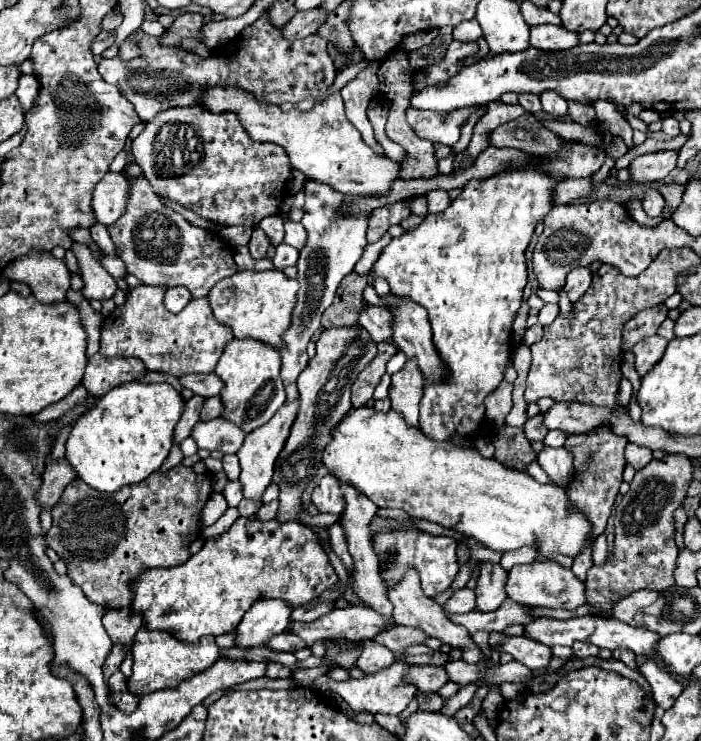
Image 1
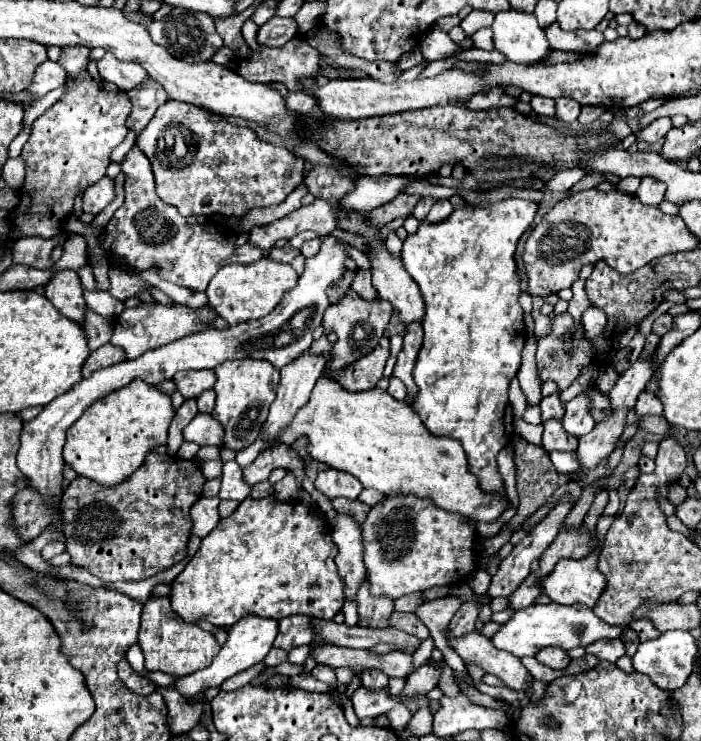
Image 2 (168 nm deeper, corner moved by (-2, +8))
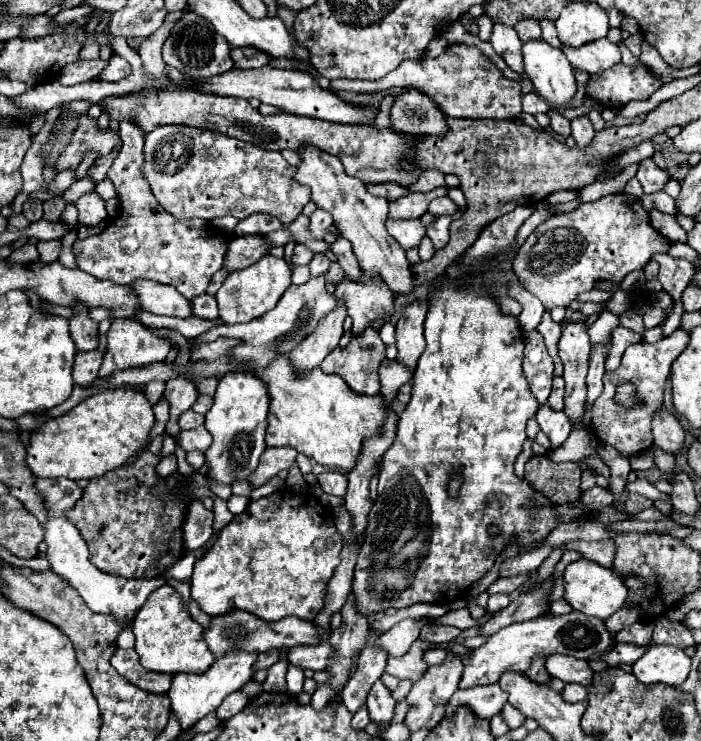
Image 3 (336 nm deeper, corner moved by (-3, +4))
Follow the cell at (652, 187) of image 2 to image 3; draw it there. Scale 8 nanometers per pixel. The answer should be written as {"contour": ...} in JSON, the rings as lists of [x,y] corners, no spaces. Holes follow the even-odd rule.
{"contour":[[[646,158],[638,164],[638,174],[636,178],[640,180],[642,188],[646,194],[652,194],[652,192],[658,192],[658,190],[664,190],[664,184],[668,182],[668,172],[660,170],[652,158]]]}

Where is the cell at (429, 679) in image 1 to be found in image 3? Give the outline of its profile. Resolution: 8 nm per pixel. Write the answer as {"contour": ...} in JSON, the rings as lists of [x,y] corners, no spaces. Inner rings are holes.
{"contour":[[[328,644],[316,646],[294,646],[288,650],[288,664],[310,670],[324,670],[328,666],[328,656],[332,656],[332,648]]]}

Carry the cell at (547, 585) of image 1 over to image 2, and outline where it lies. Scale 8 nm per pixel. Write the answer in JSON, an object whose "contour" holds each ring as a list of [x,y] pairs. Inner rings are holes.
{"contour":[[[591,552],[581,560],[559,560],[555,568],[537,582],[541,594],[557,604],[579,602],[593,608],[605,584],[603,574],[595,570],[597,554],[599,552]]]}

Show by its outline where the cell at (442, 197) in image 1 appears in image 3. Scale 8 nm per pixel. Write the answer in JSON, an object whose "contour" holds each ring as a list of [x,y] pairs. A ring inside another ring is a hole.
{"contour":[[[440,216],[432,224],[428,224],[428,238],[432,240],[436,250],[440,250],[448,244],[448,226],[450,226],[450,222],[452,222],[450,216]]]}

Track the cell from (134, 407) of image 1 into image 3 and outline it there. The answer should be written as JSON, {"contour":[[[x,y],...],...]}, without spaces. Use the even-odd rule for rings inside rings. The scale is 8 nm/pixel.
{"contour":[[[132,388],[106,390],[94,394],[58,418],[48,418],[30,432],[26,446],[26,466],[36,478],[70,478],[92,480],[112,468],[120,468],[148,440],[154,424],[152,404]]]}

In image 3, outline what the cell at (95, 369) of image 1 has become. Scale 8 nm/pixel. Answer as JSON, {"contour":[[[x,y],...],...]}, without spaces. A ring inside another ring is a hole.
{"contour":[[[76,352],[76,362],[74,362],[74,384],[90,384],[96,380],[96,374],[100,370],[104,352]]]}

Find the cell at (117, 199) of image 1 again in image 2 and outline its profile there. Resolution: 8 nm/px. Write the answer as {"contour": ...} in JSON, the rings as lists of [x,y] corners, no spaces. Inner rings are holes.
{"contour":[[[103,176],[103,180],[95,182],[83,194],[83,212],[95,216],[113,200],[115,200],[115,180],[111,180],[109,176]]]}

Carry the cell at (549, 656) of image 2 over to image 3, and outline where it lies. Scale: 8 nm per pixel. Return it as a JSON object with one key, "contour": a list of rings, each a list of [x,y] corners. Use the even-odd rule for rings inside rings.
{"contour":[[[554,654],[546,660],[546,668],[554,678],[562,682],[578,682],[578,684],[592,684],[594,670],[590,668],[588,660],[576,660],[572,656]]]}

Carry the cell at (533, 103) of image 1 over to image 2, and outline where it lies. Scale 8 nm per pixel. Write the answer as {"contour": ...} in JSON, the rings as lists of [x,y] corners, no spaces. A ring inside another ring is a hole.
{"contour":[[[533,96],[529,104],[531,104],[533,112],[537,112],[539,116],[555,116],[555,102],[553,102],[553,100],[549,100],[549,98]]]}

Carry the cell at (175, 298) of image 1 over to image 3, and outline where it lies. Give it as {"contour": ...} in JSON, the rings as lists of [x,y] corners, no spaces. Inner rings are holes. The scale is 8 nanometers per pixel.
{"contour":[[[200,294],[192,300],[194,306],[194,316],[200,318],[218,318],[218,306],[216,306],[216,298],[208,296],[208,294]]]}

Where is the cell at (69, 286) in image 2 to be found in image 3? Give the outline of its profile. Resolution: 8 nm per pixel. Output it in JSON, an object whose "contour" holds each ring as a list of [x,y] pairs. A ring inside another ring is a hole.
{"contour":[[[82,304],[74,308],[76,316],[70,320],[70,336],[80,352],[90,352],[100,346],[98,340],[98,322],[88,318],[88,308]]]}

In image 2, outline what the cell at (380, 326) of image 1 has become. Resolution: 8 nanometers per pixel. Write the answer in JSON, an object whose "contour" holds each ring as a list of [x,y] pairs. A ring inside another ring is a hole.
{"contour":[[[359,270],[357,272],[351,290],[355,290],[367,302],[377,300],[377,290],[373,288],[373,284],[371,284],[371,272],[367,272],[367,270]]]}

